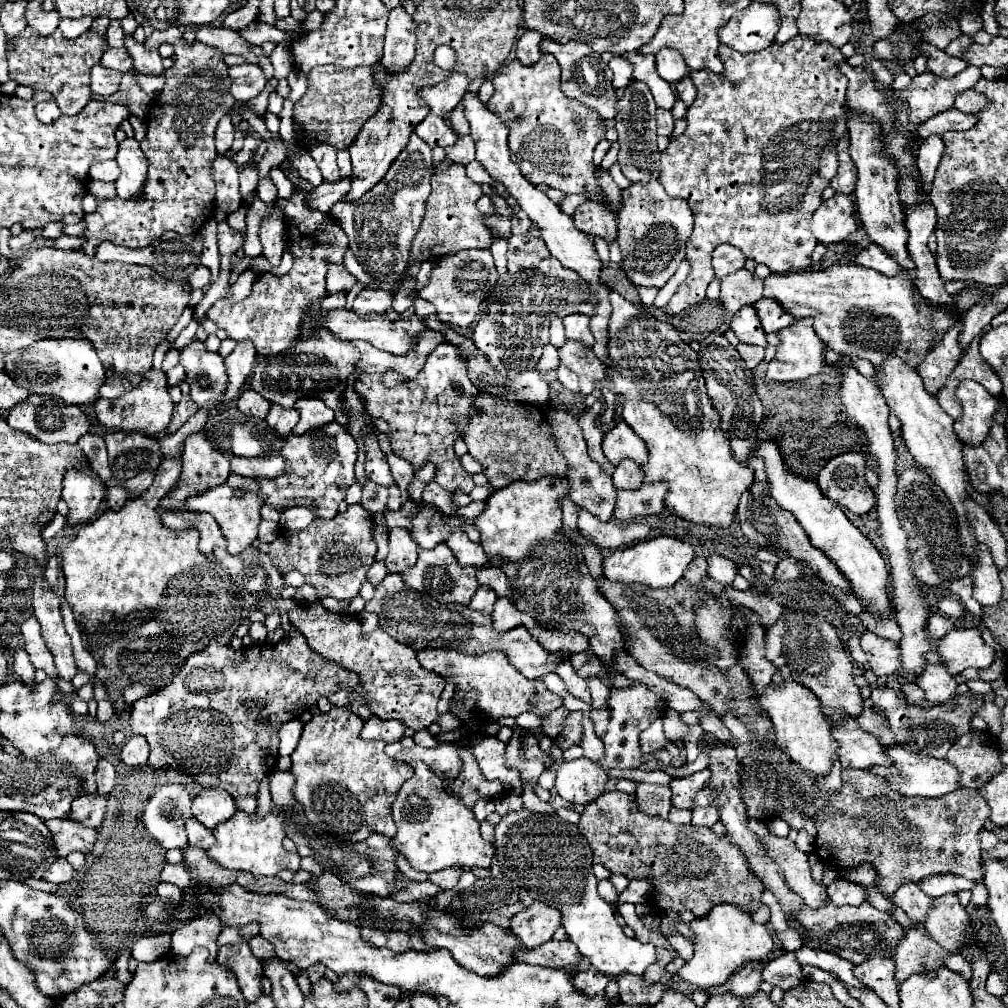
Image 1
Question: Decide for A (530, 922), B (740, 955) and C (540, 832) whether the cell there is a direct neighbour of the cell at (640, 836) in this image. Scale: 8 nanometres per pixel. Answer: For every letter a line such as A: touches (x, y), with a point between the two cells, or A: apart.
A: apart
B: touches (726, 902)
C: touches (586, 841)

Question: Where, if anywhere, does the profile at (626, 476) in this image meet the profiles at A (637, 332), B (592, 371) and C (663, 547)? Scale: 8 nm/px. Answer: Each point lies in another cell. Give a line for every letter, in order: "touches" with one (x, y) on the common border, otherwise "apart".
A: touches (643, 473)
B: apart
C: apart

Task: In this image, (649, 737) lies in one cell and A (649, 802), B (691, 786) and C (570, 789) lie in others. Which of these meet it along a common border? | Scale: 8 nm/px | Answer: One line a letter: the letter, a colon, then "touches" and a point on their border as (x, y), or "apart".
A: apart
B: apart
C: apart

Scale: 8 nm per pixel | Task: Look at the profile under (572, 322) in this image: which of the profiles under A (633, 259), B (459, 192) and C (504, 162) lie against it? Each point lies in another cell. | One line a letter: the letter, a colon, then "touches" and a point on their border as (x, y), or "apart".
A: apart
B: apart
C: touches (591, 332)

